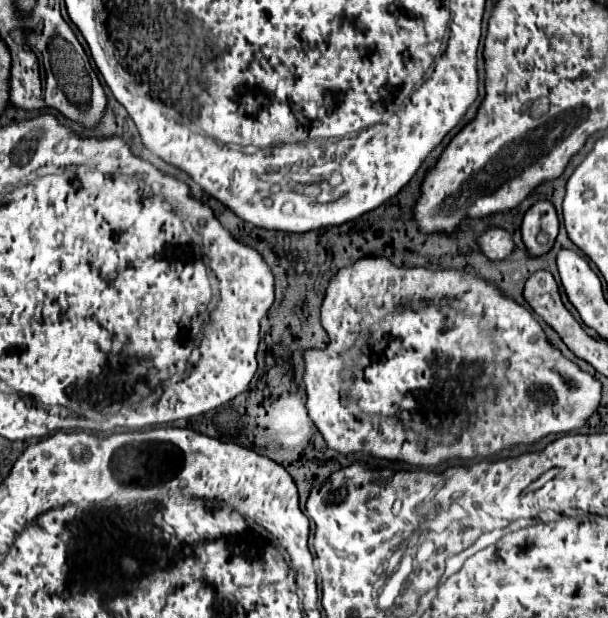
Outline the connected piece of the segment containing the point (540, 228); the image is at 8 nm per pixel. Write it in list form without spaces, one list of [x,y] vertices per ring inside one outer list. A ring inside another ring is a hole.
[[[538,200],[528,208],[522,220],[522,240],[528,252],[534,256],[546,254],[552,248],[556,234],[558,234],[556,208],[552,206],[550,200]],[[540,236],[544,236],[546,240],[542,242]]]

